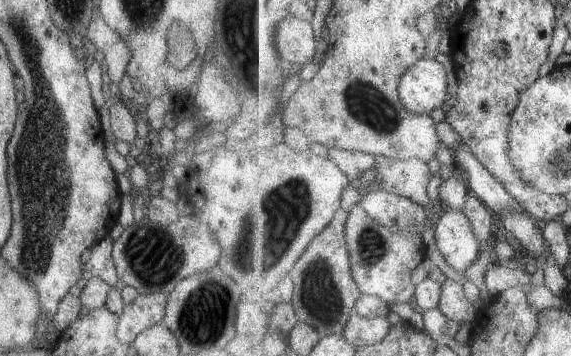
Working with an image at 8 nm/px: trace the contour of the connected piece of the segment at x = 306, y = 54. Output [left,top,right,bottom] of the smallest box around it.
[276,18,318,66]

